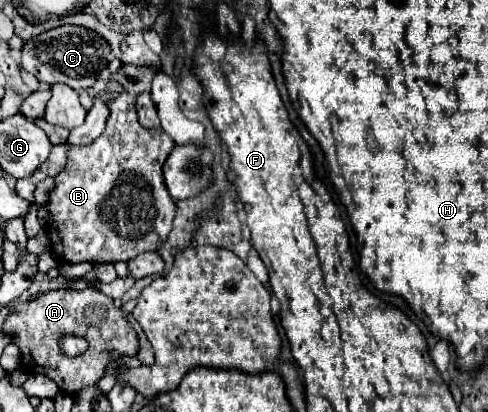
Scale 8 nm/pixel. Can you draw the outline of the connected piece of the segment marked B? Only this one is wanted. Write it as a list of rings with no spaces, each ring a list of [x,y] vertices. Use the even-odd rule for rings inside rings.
[[[122,91],[116,99],[112,99],[112,97],[106,95],[106,93],[100,93],[98,97],[100,97],[100,99],[108,105],[108,109],[110,109],[110,115],[108,115],[104,133],[102,133],[92,145],[80,147],[80,149],[76,147],[74,151],[70,151],[68,163],[66,163],[64,171],[54,177],[54,189],[48,193],[48,201],[44,203],[44,209],[46,209],[48,215],[50,215],[50,221],[48,221],[48,223],[50,223],[50,227],[54,229],[54,231],[50,233],[50,249],[52,249],[52,253],[54,253],[60,261],[66,261],[66,263],[84,263],[84,261],[88,261],[88,263],[92,263],[92,265],[98,265],[98,263],[116,263],[116,261],[128,261],[128,259],[132,259],[132,257],[136,257],[136,255],[142,255],[142,253],[146,253],[146,251],[156,251],[158,245],[166,241],[166,237],[168,237],[168,233],[170,233],[170,229],[172,229],[172,219],[174,219],[174,211],[176,211],[176,205],[174,205],[174,201],[172,201],[172,197],[170,197],[170,193],[168,193],[168,189],[166,189],[166,185],[164,185],[164,177],[162,177],[162,165],[164,165],[166,157],[170,155],[170,151],[172,151],[172,147],[174,147],[172,137],[166,135],[162,129],[144,129],[144,127],[138,123],[136,107],[134,107],[134,101],[136,101],[134,95]]]

